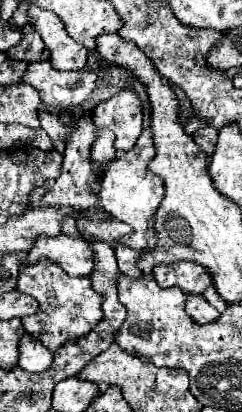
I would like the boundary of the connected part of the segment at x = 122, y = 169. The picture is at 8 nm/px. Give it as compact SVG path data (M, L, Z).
M144 128L136 146L128 152L116 152L114 162L110 164L110 168L106 168L106 174L102 178L102 188L100 188L100 204L104 210L110 210L116 218L120 220L130 220L134 232L126 238L122 238L120 242L126 244L132 250L142 250L146 248L146 230L148 230L148 222L156 212L156 206L160 204L160 198L164 196L164 186L160 182L160 178L156 178L154 174L150 174L146 170L148 160L154 154L154 146L152 146L152 136L150 136L150 128Z

